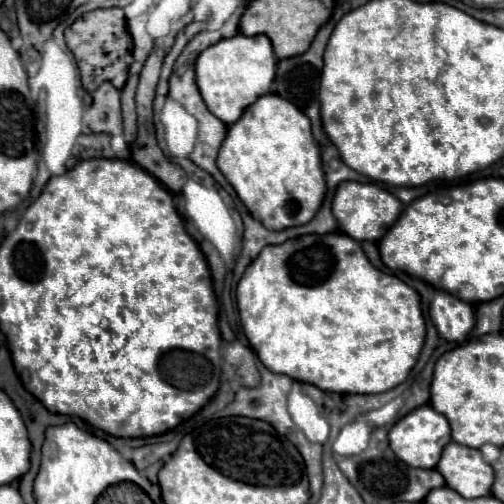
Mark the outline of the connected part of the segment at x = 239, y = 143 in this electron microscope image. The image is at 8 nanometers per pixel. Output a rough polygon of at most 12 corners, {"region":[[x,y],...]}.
{"region":[[277,94],[235,124],[217,166],[267,230],[327,192],[309,118]]}

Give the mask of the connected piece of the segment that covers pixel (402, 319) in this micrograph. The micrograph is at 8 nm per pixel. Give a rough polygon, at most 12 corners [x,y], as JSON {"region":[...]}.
{"region":[[343,232],[267,246],[239,318],[275,374],[407,380],[419,294]]}

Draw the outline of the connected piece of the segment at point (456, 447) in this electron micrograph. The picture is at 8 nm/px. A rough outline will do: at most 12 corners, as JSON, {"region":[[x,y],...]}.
{"region":[[447,444],[437,470],[463,498],[491,494],[493,468],[475,448]]}

